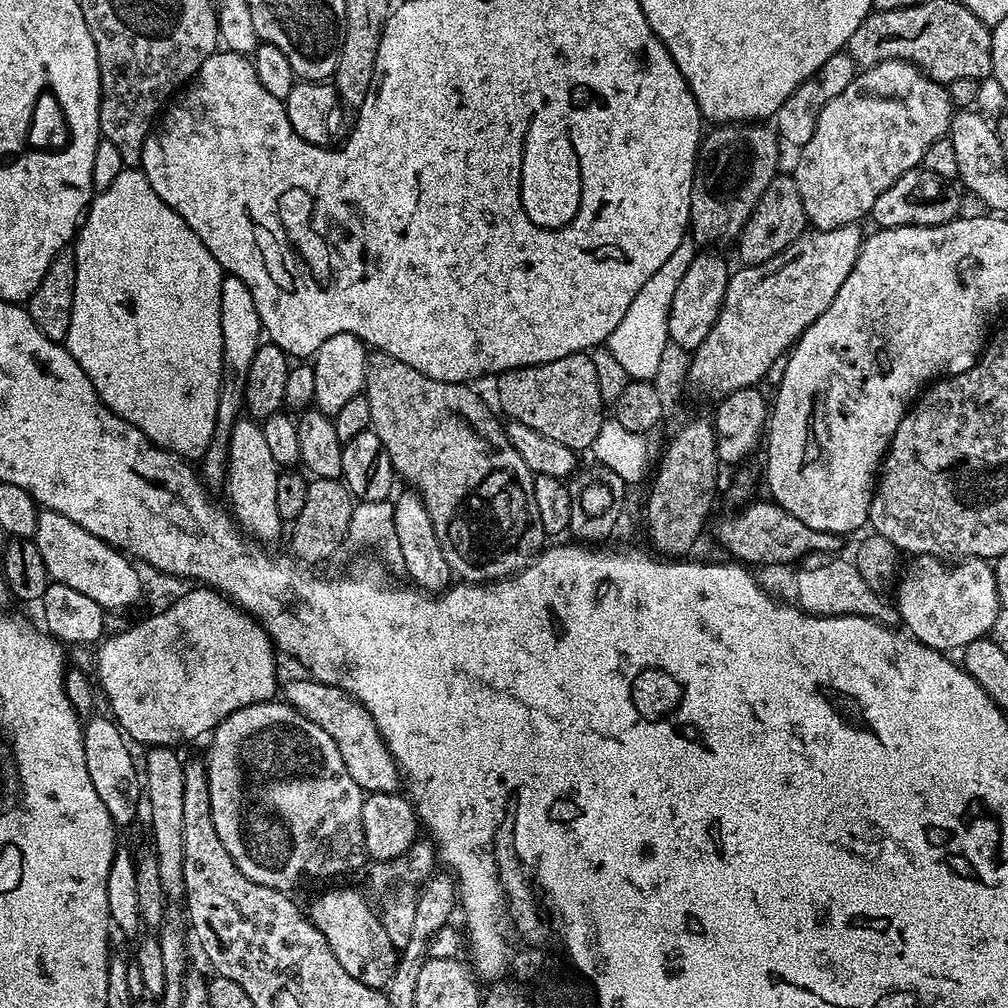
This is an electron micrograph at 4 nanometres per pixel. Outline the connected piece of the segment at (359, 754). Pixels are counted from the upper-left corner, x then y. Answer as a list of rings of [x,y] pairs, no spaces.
[[[311,678],[292,680],[285,688],[283,685],[282,696],[297,712],[310,718],[310,722],[322,726],[322,730],[326,730],[326,734],[330,734],[330,738],[334,738],[334,742],[338,746],[338,754],[342,754],[342,762],[346,762],[346,770],[350,770],[350,778],[354,778],[354,782],[358,782],[360,788],[369,788],[372,792],[396,792],[399,789],[399,784],[401,787],[402,773],[391,750],[388,749],[388,743],[380,737],[380,731],[376,728],[374,718],[354,697],[348,696],[340,688]]]

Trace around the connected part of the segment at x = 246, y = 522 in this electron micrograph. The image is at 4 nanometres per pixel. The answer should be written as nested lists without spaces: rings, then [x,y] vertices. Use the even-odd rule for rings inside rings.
[[[251,418],[237,420],[228,439],[228,500],[232,503],[230,512],[235,523],[256,540],[276,540],[280,536],[282,521],[278,514],[277,489],[281,473],[270,454],[261,425]]]

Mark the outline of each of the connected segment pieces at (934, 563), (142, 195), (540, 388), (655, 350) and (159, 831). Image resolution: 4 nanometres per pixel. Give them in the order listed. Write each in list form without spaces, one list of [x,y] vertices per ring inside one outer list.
[[[917,555],[908,569],[903,569],[894,589],[894,603],[900,614],[900,624],[906,629],[911,639],[920,641],[927,648],[962,650],[975,639],[987,637],[994,626],[994,618],[1001,608],[998,590],[996,589],[996,572],[993,565],[984,558],[964,558],[953,568],[947,568],[945,561],[938,556]]]
[[[136,166],[125,167],[124,171],[118,174],[118,178],[114,178],[114,182],[110,182],[110,186],[106,186],[106,190],[99,193],[92,203],[88,205],[86,215],[79,225],[78,235],[74,240],[74,251],[76,254],[76,281],[74,282],[74,310],[70,314],[70,330],[66,341],[68,352],[78,362],[78,366],[82,366],[82,370],[90,378],[94,390],[100,396],[100,401],[114,414],[118,414],[123,420],[130,422],[138,430],[142,430],[142,434],[146,434],[146,438],[159,448],[167,448],[168,451],[176,453],[181,458],[203,457],[208,450],[208,445],[212,443],[212,435],[216,429],[216,411],[218,410],[218,394],[220,393],[220,379],[222,378],[222,326],[220,325],[220,281],[222,279],[222,269],[220,264],[212,257],[210,250],[206,250],[206,246],[198,238],[198,234],[194,234],[194,230],[190,230],[190,226],[186,226],[184,219],[173,208],[166,206],[166,202],[162,202],[162,198],[158,198],[158,194],[154,194],[154,186],[150,186],[150,182],[144,177],[143,171]]]
[[[575,352],[566,358],[558,358],[545,364],[528,364],[524,368],[512,368],[508,372],[499,373],[496,388],[500,391],[500,404],[504,412],[513,421],[530,427],[546,438],[554,439],[563,446],[575,450],[591,449],[598,430],[606,419],[604,413],[604,396],[600,393],[600,372],[591,360],[588,352]]]
[[[686,238],[678,242],[678,250],[650,274],[650,279],[642,285],[642,290],[634,294],[634,302],[630,302],[626,314],[622,314],[622,322],[614,326],[614,330],[608,335],[606,349],[612,355],[612,360],[625,372],[629,381],[644,380],[653,381],[662,350],[670,347],[668,338],[668,315],[670,314],[670,302],[674,302],[674,290],[678,290],[678,282],[682,282],[682,274],[690,266],[690,262],[698,254],[698,245],[695,240]]]
[[[152,746],[147,749],[148,752],[144,756],[144,766],[142,762],[142,788],[143,791],[146,793],[146,804],[148,800],[148,816],[150,819],[152,819],[152,844],[156,849],[154,849],[154,855],[156,857],[156,861],[158,862],[158,875],[162,877],[162,886],[166,890],[166,894],[168,895],[169,901],[178,902],[184,900],[184,859],[186,858],[186,845],[184,843],[184,832],[182,831],[182,790],[184,789],[184,766],[185,761],[183,759],[179,760],[178,757],[175,756],[173,749],[168,746]]]

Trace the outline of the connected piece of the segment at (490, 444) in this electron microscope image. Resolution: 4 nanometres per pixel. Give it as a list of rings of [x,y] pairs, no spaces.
[[[373,351],[368,357],[363,394],[370,404],[371,431],[376,432],[378,438],[382,438],[382,446],[386,446],[386,450],[392,459],[393,473],[399,479],[401,476],[408,483],[405,485],[415,489],[420,501],[424,503],[430,514],[430,522],[434,522],[434,534],[438,534],[442,554],[446,554],[446,562],[461,581],[483,584],[494,580],[503,580],[527,568],[545,547],[546,537],[542,526],[542,518],[538,514],[538,502],[534,502],[534,475],[523,458],[520,457],[519,451],[508,440],[505,425],[503,423],[500,425],[496,421],[495,414],[484,405],[483,398],[472,388],[475,387],[469,386],[467,383],[451,384],[450,382],[435,380],[418,370],[414,370],[414,366],[406,366],[406,362],[402,362],[390,354]]]

